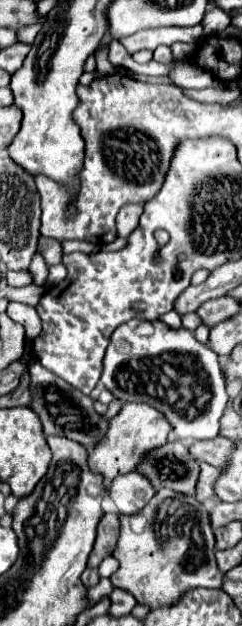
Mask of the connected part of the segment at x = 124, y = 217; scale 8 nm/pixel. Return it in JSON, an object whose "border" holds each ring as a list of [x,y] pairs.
{"border":[[[135,203],[123,205],[123,209],[117,215],[117,235],[127,239],[135,231],[141,213],[143,213],[143,205],[135,205]]]}

